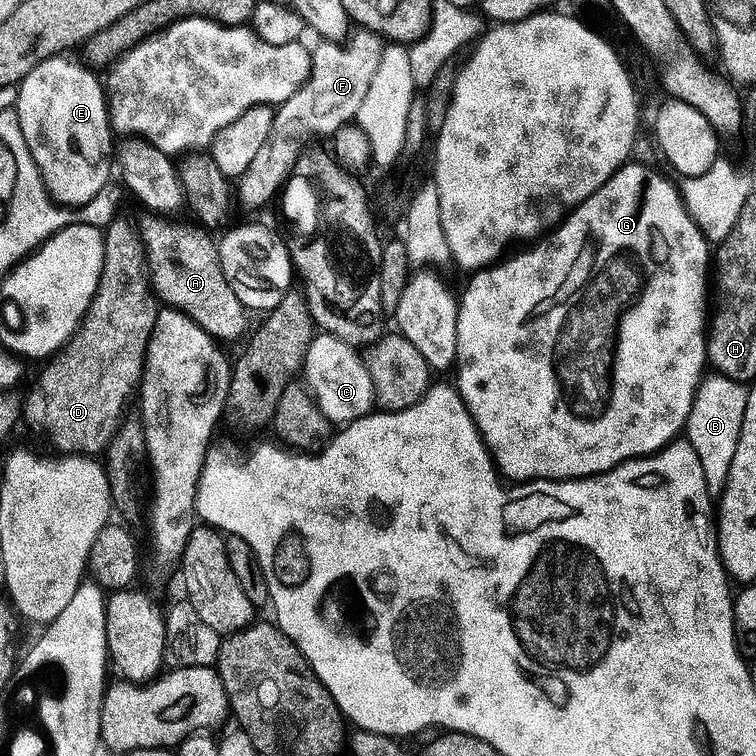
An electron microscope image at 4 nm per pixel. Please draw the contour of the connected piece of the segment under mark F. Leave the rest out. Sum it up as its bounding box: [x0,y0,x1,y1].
[236,30,386,210]

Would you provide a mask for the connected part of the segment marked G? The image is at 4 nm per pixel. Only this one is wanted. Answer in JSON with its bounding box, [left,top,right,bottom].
[458,162,714,481]

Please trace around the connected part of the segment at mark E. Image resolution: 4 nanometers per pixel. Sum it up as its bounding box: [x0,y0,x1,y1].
[14,55,114,209]

